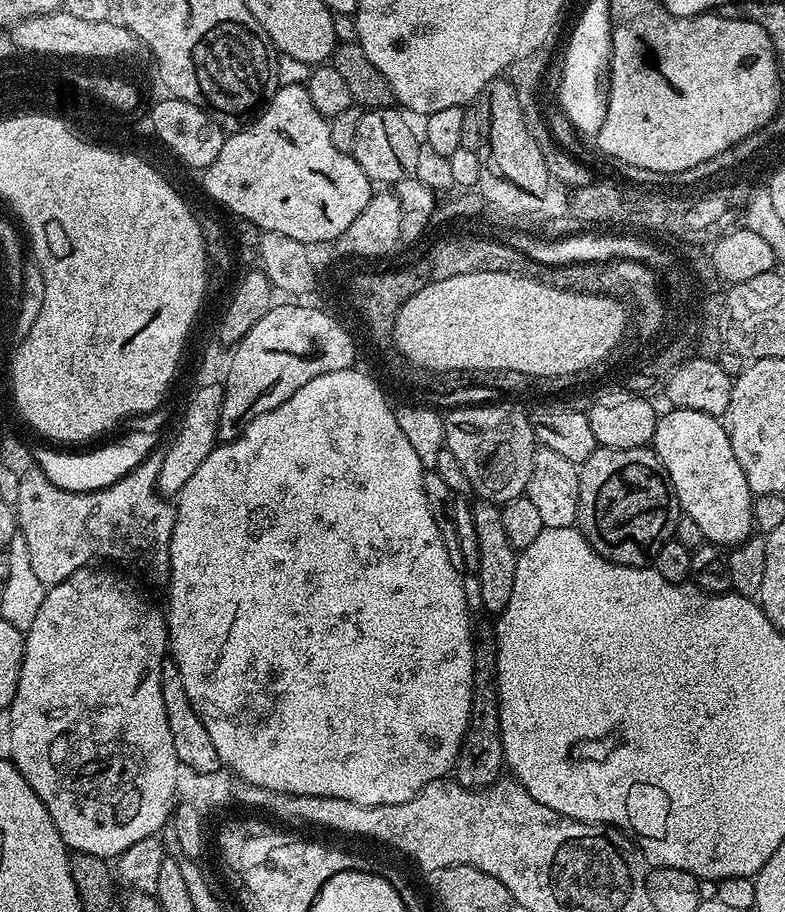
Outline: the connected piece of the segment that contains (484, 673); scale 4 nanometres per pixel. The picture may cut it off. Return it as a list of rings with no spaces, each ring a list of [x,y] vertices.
[[[481,663],[476,667],[472,687],[474,695],[468,732],[454,772],[461,784],[483,790],[501,775],[500,768],[504,764],[504,747],[500,741],[500,697],[496,690],[496,670],[491,663]]]

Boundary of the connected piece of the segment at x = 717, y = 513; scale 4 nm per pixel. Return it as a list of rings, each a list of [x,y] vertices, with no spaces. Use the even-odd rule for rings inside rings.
[[[672,408],[661,415],[656,422],[654,437],[654,451],[660,464],[664,467],[666,479],[682,509],[683,515],[694,518],[702,530],[705,541],[717,546],[739,546],[743,540],[753,535],[752,502],[754,493],[746,482],[746,474],[734,458],[734,450],[730,446],[728,431],[723,423],[715,416],[708,416],[704,412],[695,412],[685,408]]]

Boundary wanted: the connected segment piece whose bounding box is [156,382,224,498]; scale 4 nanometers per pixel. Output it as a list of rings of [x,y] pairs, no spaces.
[[[209,383],[202,385],[193,394],[192,401],[189,402],[188,409],[185,410],[184,417],[180,420],[180,429],[177,430],[176,437],[169,442],[168,449],[160,456],[156,486],[165,497],[172,498],[180,493],[182,486],[186,486],[186,482],[190,482],[194,470],[198,470],[198,466],[202,466],[202,462],[206,462],[206,458],[218,443],[218,422],[224,390],[219,383]]]

